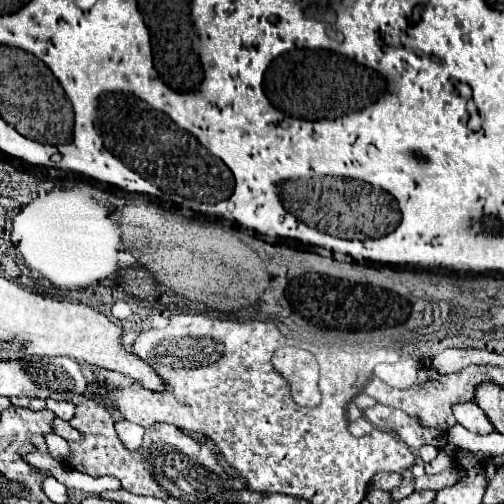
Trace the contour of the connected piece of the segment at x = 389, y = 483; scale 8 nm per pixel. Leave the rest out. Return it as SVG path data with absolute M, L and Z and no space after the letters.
M380 473L380 475L374 477L372 487L378 487L378 489L386 489L386 491L390 491L390 489L394 489L398 483L400 483L400 475L398 475L398 473Z

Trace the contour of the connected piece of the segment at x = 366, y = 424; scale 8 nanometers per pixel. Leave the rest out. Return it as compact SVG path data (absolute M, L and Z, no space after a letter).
M360 417L360 419L352 421L348 429L350 429L350 433L352 433L352 435L362 437L362 435L368 435L368 433L370 433L374 427L372 427L372 423L370 423L366 417Z

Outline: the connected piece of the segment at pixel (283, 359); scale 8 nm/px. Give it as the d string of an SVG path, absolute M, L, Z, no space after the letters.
M280 347L272 357L274 369L288 381L292 399L302 407L320 403L318 363L312 353L300 347Z

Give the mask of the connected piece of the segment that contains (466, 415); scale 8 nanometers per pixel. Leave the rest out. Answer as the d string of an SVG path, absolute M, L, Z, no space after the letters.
M474 401L454 405L454 417L464 429L468 429L472 433L488 435L488 433L494 431L494 425L490 425L486 413Z

